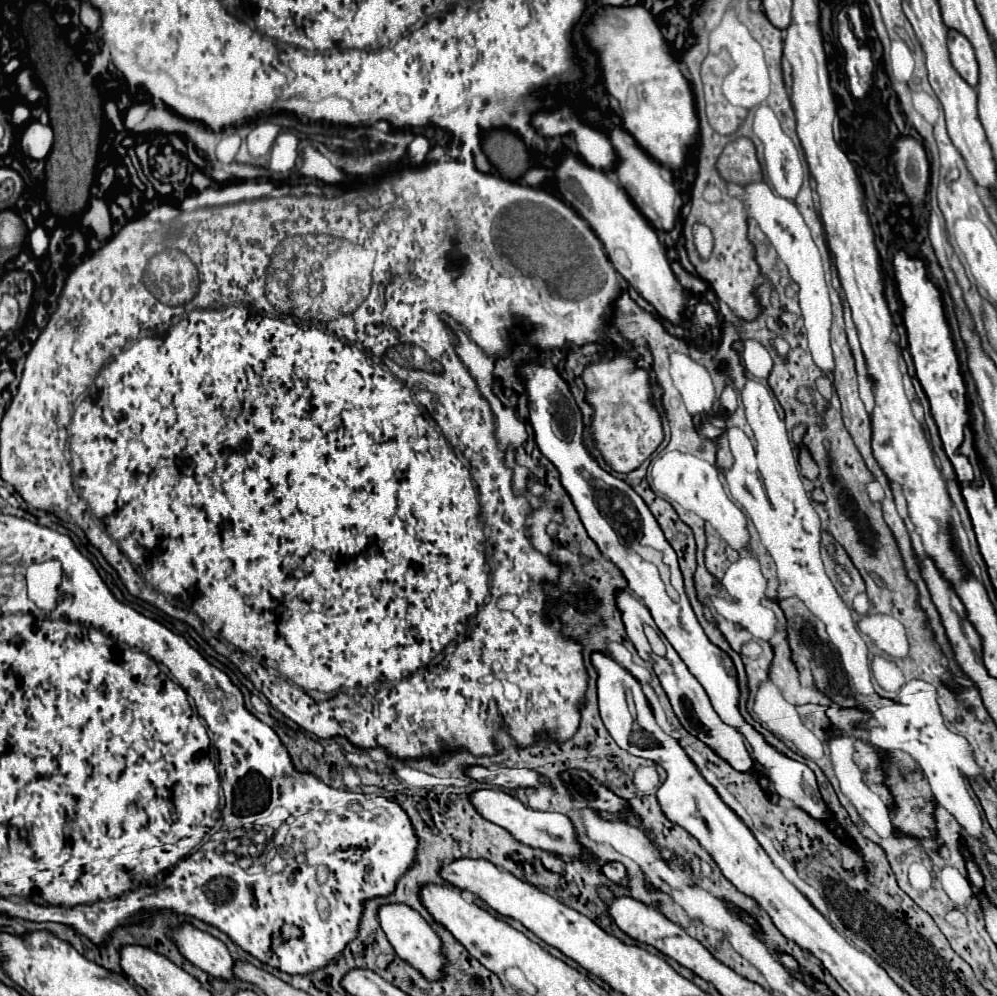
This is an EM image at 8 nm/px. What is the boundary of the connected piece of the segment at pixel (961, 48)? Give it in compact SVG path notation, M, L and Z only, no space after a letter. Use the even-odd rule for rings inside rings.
M949 30L947 46L949 46L949 54L951 54L951 64L955 66L955 70L963 76L963 80L967 80L967 84L977 86L979 68L977 68L977 60L975 60L971 42L957 30Z

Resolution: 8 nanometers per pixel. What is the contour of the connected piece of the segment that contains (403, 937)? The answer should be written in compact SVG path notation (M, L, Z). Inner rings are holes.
M383 904L379 908L379 920L381 920L381 928L387 934L391 946L395 948L395 952L403 960L407 960L409 964L413 964L429 980L441 978L441 966L445 964L445 958L439 954L441 940L431 930L431 926L421 918L419 912L415 912L413 908L405 906L405 904Z

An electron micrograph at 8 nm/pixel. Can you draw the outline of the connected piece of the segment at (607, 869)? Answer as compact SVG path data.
M613 862L613 864L603 866L603 872L605 872L613 882L621 882L621 878L625 876L625 866L619 864L619 862Z

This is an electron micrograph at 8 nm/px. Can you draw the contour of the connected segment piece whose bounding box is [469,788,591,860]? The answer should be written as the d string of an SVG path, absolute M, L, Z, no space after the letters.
M487 788L487 790L473 790L469 796L473 808L489 822L505 828L507 832L513 834L515 840L533 846L533 848L541 848L547 852L553 852L557 856L561 856L563 860L571 860L571 858L591 858L589 852L585 852L583 848L579 848L577 840L575 840L575 830L571 820L565 814L557 814L557 812L537 812L537 810L529 810L525 808L517 798L505 794L503 790L497 788Z

